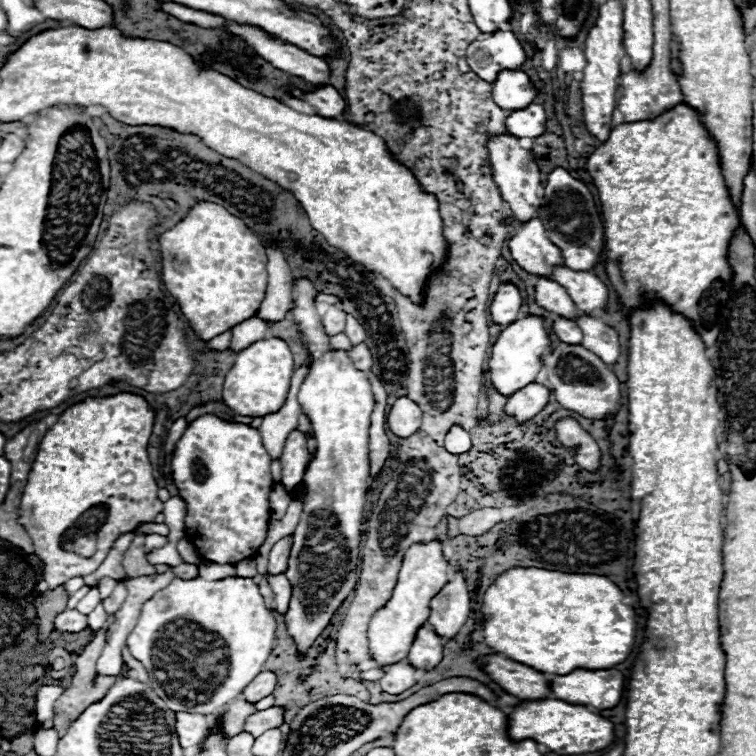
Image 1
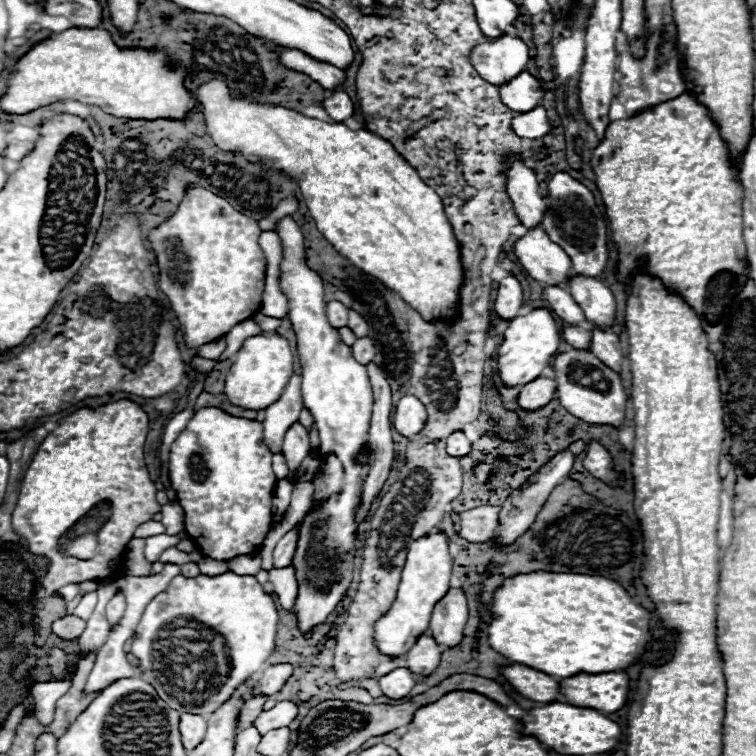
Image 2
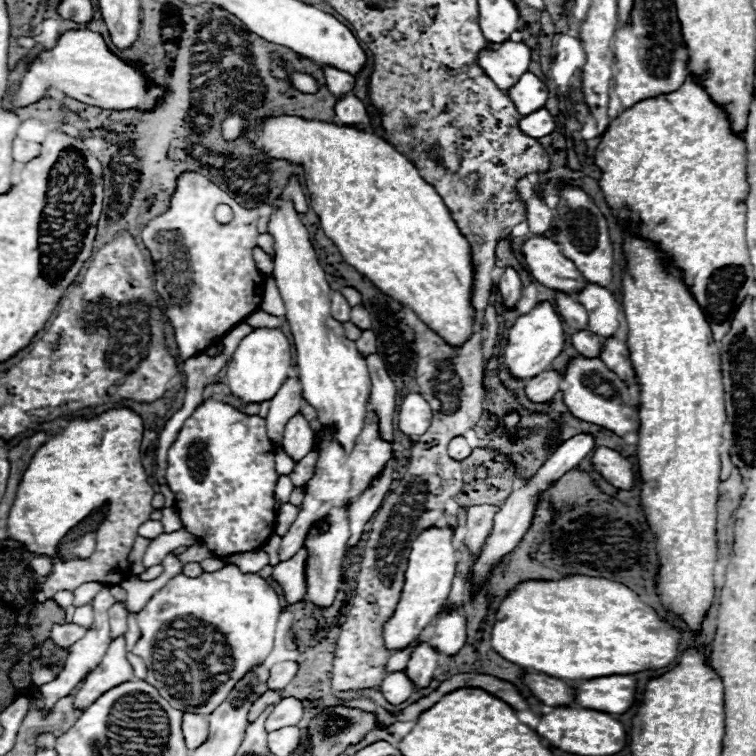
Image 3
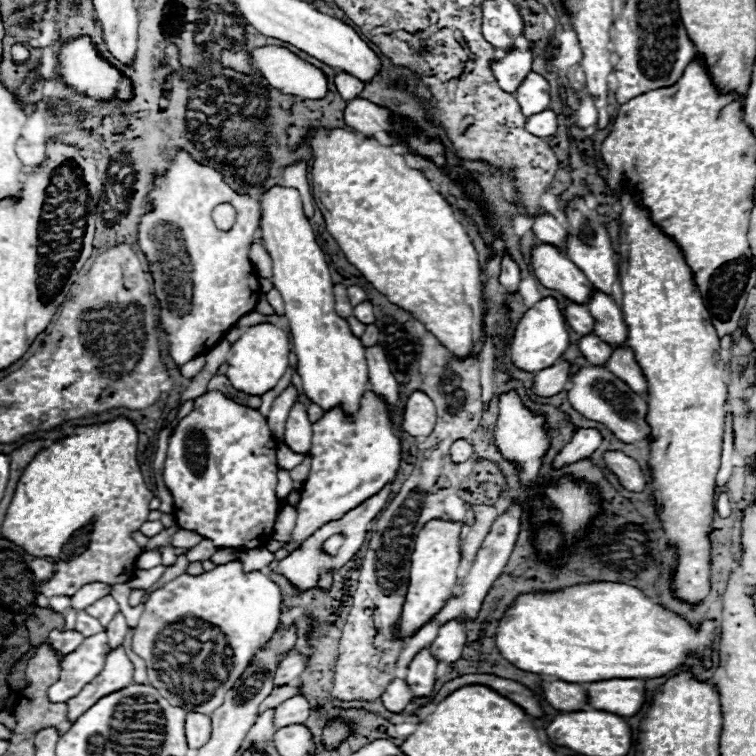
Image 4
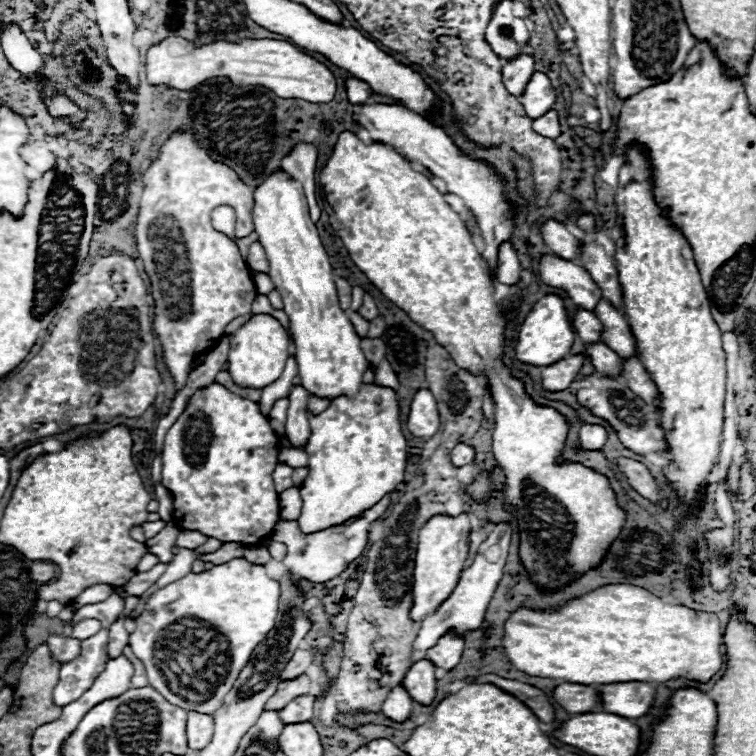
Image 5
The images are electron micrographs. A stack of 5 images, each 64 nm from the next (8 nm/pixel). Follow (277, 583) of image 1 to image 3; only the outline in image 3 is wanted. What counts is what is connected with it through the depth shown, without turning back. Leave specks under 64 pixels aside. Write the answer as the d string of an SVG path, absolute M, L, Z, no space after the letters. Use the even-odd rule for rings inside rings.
M300 548L290 560L284 560L274 566L272 576L282 584L288 604L294 604L306 596L306 590L308 590L306 574L304 574L306 556L308 556L306 548Z

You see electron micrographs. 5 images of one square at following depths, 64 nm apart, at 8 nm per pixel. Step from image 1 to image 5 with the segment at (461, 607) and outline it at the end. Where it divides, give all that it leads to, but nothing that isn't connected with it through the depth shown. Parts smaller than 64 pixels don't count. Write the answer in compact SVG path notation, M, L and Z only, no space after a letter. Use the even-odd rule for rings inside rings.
M448 632L442 636L442 640L438 640L434 648L426 650L426 656L436 668L452 670L462 658L462 648L464 648L462 636L456 632Z

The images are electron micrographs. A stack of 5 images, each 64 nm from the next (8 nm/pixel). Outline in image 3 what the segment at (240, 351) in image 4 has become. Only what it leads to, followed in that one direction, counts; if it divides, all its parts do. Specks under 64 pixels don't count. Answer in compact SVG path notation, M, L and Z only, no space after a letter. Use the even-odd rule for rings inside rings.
M254 328L248 336L242 338L236 352L230 356L226 368L226 384L236 398L242 398L246 402L264 402L276 396L288 378L290 366L292 354L288 338L278 328Z

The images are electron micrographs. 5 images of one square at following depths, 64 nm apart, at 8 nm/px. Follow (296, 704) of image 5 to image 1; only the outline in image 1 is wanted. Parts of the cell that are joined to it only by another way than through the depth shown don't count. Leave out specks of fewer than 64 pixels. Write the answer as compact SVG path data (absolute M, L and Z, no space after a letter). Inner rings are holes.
M272 706L268 710L260 710L246 720L244 732L250 732L252 736L260 736L270 728L278 728L284 724L284 712L286 712L284 706Z

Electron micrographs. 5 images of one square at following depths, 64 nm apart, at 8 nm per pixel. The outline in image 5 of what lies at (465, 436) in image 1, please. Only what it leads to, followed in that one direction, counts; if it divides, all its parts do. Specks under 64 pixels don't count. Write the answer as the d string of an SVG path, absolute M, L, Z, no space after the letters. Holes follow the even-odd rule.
M456 444L456 446L452 448L452 452L450 452L452 464L454 464L456 468L474 462L474 456L476 456L476 454L474 454L474 448L472 448L472 446L466 446L466 444Z

